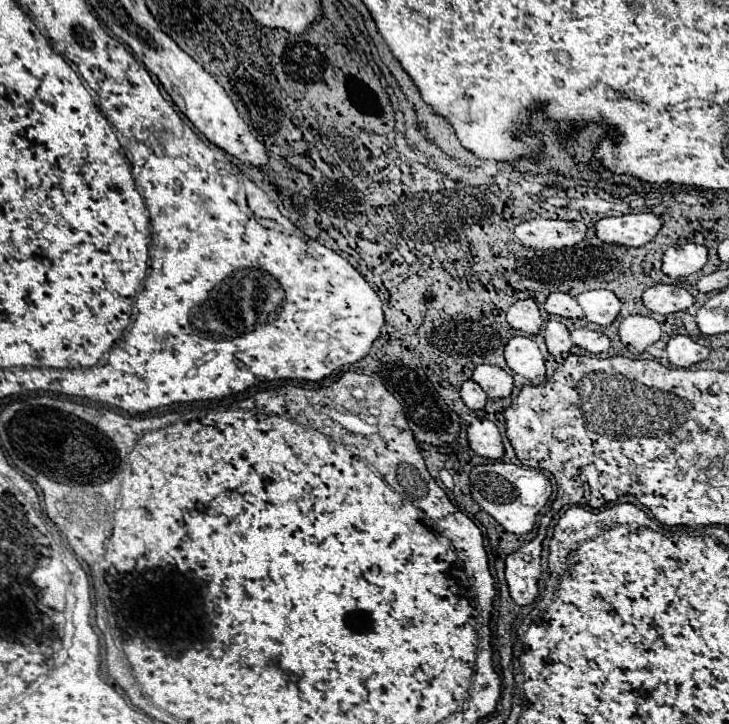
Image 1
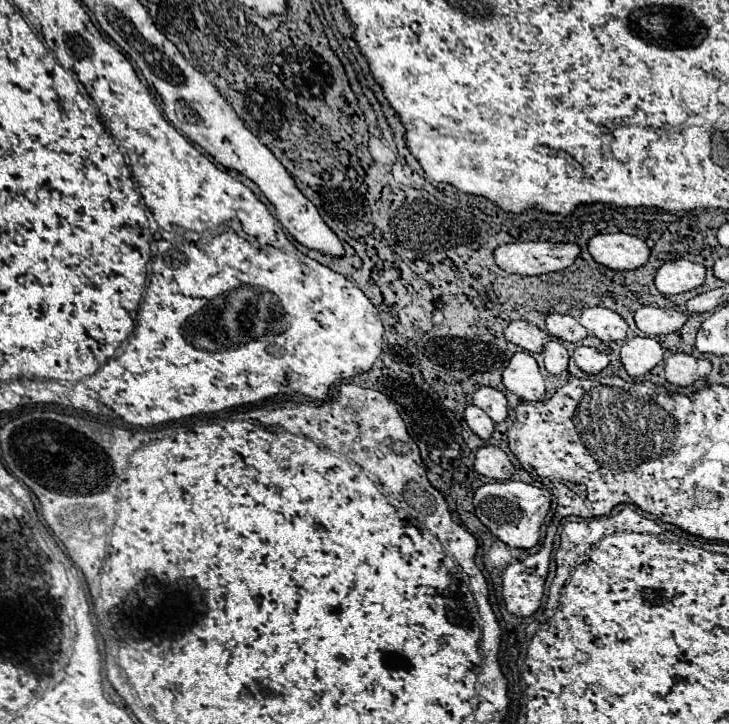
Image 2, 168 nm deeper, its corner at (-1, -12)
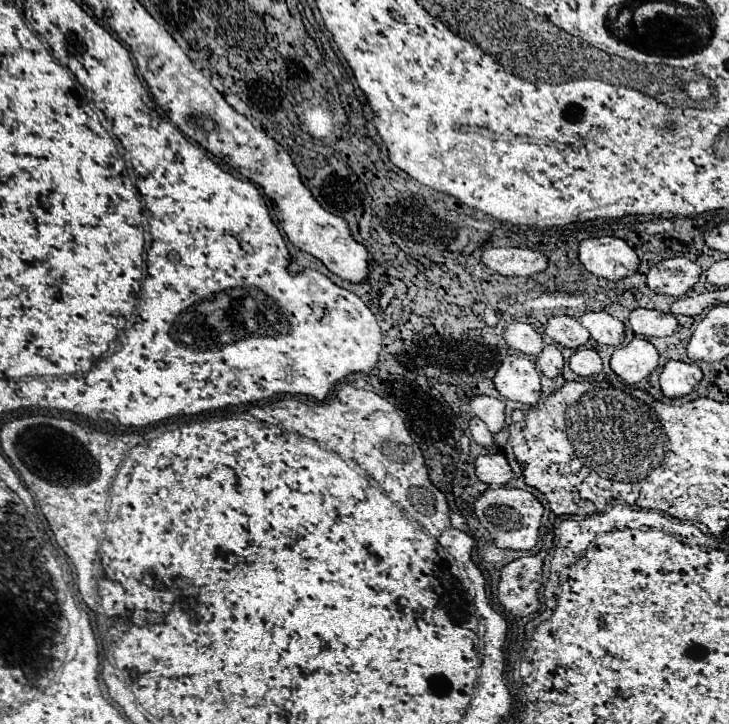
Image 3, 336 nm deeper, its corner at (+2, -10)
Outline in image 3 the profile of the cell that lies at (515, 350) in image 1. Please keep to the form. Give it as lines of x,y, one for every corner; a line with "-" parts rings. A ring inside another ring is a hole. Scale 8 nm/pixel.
506,356
494,376
494,388
512,402
536,406
541,383
534,362
526,356

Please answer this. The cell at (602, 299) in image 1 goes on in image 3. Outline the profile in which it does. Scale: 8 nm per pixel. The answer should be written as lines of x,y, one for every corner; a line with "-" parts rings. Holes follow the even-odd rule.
586,312
580,318
582,326
590,332
590,336
598,342
598,344
608,344
608,346
622,346
624,342
624,324
616,318
612,318
606,312

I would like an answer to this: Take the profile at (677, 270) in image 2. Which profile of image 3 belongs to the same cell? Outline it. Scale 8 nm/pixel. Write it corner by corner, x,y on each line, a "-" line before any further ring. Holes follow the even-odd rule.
668,258
654,264
648,272
648,288
656,294
684,296
700,276
700,266
688,258

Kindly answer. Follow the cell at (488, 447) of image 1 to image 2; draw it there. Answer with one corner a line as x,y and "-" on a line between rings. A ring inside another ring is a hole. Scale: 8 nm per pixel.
485,444
477,450
475,470
491,480
509,480
511,474
515,472
509,456
499,446
493,444

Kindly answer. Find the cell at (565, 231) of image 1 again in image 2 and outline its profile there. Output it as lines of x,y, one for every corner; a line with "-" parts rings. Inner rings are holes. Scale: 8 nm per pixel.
515,242
495,250
495,260
505,272
539,276
569,268
581,254
575,242

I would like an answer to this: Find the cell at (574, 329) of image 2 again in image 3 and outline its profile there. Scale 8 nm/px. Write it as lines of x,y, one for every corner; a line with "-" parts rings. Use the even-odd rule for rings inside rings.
554,316
548,320
546,326
546,334
560,346
564,348
580,348
588,342
590,334
588,330
570,316

